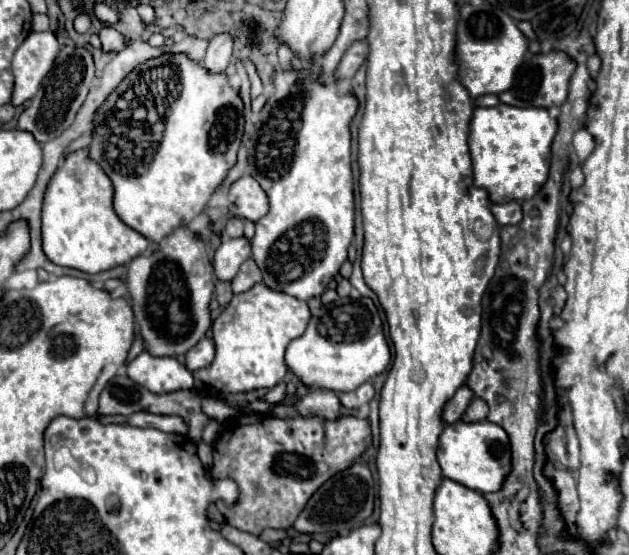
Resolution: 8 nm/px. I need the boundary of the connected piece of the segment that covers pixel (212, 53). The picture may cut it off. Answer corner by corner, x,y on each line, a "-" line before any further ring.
220,33
210,39
206,57
202,65
212,71
212,73
222,73
226,71
230,59
232,59
232,47
234,47
234,37
230,33

